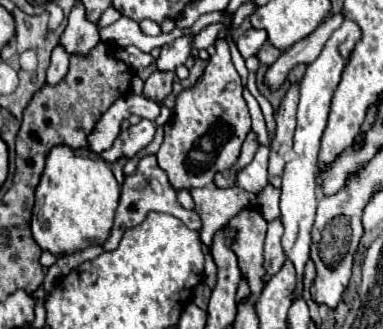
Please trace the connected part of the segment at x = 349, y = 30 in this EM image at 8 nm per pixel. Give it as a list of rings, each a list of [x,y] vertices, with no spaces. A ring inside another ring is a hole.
[[[346,19],[326,41],[322,53],[314,63],[308,65],[302,81],[300,81],[300,103],[298,103],[298,127],[294,135],[294,153],[296,157],[286,163],[284,175],[282,175],[282,195],[280,195],[280,217],[284,223],[284,235],[282,245],[286,251],[286,257],[294,263],[298,273],[298,293],[302,293],[302,273],[304,263],[308,261],[310,253],[310,229],[316,215],[316,161],[320,151],[320,137],[326,127],[328,111],[330,111],[330,99],[340,83],[342,71],[346,63],[350,61],[350,55],[354,51],[354,45],[360,41],[362,31],[358,23],[352,19]]]

